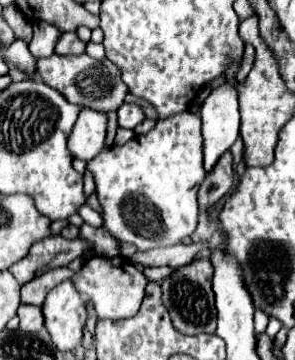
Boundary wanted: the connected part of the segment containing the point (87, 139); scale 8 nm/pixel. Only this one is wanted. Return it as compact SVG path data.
M81 109L73 133L69 137L69 151L73 157L91 161L101 153L107 129L107 115L91 109Z

